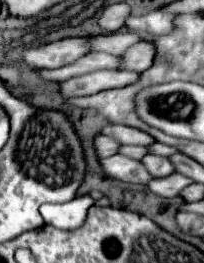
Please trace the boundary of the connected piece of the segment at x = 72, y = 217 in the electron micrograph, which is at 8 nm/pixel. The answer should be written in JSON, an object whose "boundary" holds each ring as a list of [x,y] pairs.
{"boundary":[[[89,195],[75,197],[67,203],[45,203],[41,207],[41,217],[47,225],[53,225],[63,231],[71,231],[85,221],[85,215],[91,205],[93,205],[93,199]]]}

